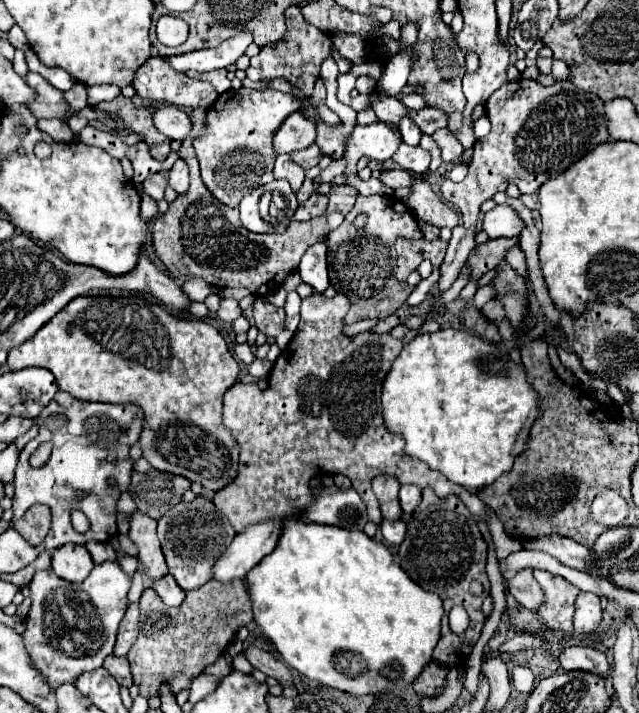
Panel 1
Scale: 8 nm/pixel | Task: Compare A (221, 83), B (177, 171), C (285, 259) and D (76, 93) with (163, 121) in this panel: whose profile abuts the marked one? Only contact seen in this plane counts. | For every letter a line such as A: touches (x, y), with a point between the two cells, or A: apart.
A: apart
B: apart
C: touches (190, 127)
D: apart

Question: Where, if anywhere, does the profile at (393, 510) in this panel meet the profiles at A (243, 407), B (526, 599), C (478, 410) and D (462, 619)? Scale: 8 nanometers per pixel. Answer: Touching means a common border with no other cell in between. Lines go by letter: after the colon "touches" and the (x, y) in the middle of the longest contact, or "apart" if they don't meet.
A: touches (375, 495)
B: apart
C: apart
D: apart

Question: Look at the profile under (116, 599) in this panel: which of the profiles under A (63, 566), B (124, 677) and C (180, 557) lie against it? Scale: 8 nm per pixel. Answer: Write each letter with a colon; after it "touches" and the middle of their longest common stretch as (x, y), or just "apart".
A: touches (68, 580)
B: touches (105, 658)
C: apart

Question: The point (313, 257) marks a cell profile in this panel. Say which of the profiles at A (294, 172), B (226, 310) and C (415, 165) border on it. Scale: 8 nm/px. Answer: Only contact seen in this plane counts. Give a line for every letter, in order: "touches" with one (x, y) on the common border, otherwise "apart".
A: apart
B: apart
C: apart

